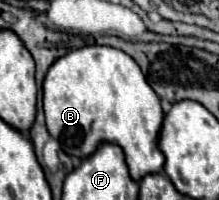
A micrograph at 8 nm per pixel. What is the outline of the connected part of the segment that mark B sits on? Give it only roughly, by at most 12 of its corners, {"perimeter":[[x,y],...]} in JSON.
{"perimeter":[[84,46],[44,80],[46,126],[88,158],[124,150],[132,180],[164,168],[164,112],[122,50]]}

